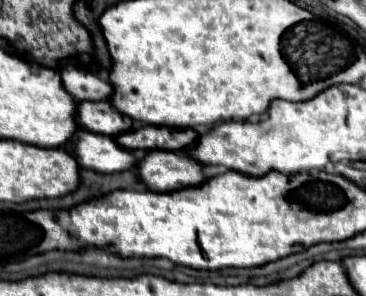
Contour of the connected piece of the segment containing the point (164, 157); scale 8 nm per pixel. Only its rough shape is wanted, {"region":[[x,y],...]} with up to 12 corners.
{"region":[[149,151],[137,171],[151,191],[205,181],[183,151]]}

